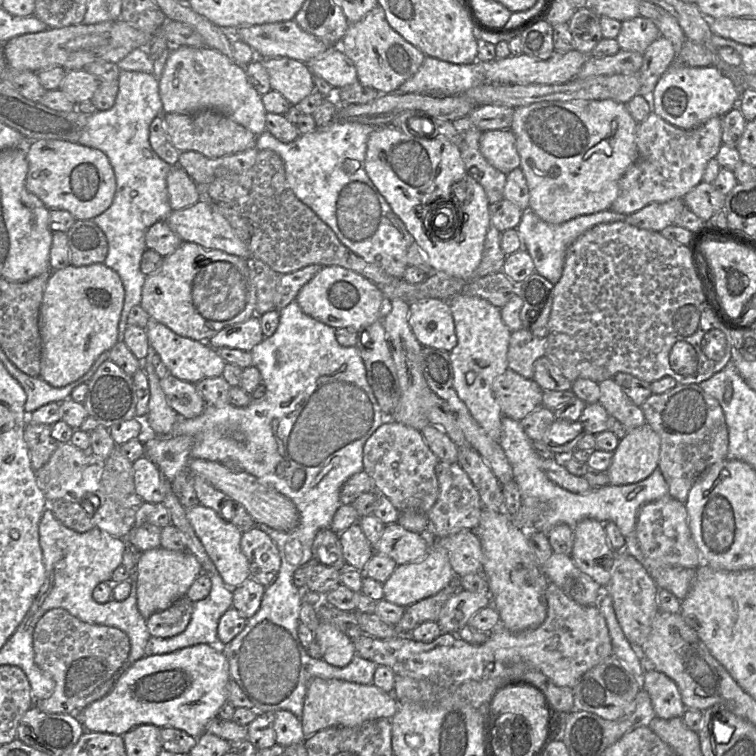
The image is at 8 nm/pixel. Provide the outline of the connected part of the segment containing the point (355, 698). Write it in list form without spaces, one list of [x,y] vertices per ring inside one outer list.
[[[313,678],[308,683],[303,703],[302,730],[306,739],[329,727],[354,727],[378,718],[391,719],[397,710],[398,702],[393,694],[374,684],[362,685],[337,679]]]

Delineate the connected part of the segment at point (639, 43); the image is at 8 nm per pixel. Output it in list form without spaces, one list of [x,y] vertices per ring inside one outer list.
[[[641,15],[622,21],[617,41],[620,49],[644,54],[648,46],[661,36],[655,22]]]

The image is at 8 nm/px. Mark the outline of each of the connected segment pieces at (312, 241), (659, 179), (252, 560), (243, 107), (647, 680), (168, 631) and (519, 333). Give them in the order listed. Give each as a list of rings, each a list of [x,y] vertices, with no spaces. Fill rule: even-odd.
[[[272,150],[258,151],[252,167],[241,173],[218,168],[210,183],[198,185],[198,192],[200,199],[228,221],[235,234],[246,244],[249,257],[261,260],[278,274],[317,264],[342,266],[376,285],[400,279],[366,262],[340,242],[333,230],[293,193],[286,182],[284,162]]]
[[[653,111],[638,124],[636,143],[638,156],[619,181],[619,193],[610,210],[630,215],[651,203],[683,198],[703,181],[709,162],[722,145],[721,117],[713,117],[702,125],[684,130],[673,126]]]
[[[256,525],[242,533],[240,548],[248,561],[250,578],[264,587],[272,584],[280,570],[280,554],[273,540]]]
[[[173,46],[159,78],[159,94],[164,113],[193,114],[214,110],[256,136],[266,130],[262,96],[248,81],[245,67],[216,49],[207,46]]]
[[[656,670],[646,671],[642,677],[642,687],[650,696],[657,717],[670,719],[682,717],[685,706],[675,682]]]
[[[184,596],[169,608],[153,613],[146,624],[151,637],[170,638],[183,632],[192,615],[193,602]]]
[[[526,328],[511,332],[507,360],[508,368],[527,379],[533,378],[534,362],[545,356],[546,338],[536,336]]]

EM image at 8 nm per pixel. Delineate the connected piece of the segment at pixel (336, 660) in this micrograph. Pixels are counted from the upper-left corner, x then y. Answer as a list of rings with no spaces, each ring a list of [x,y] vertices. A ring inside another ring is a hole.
[[[327,620],[319,621],[314,639],[322,651],[322,659],[336,667],[347,666],[356,655],[354,642]]]

